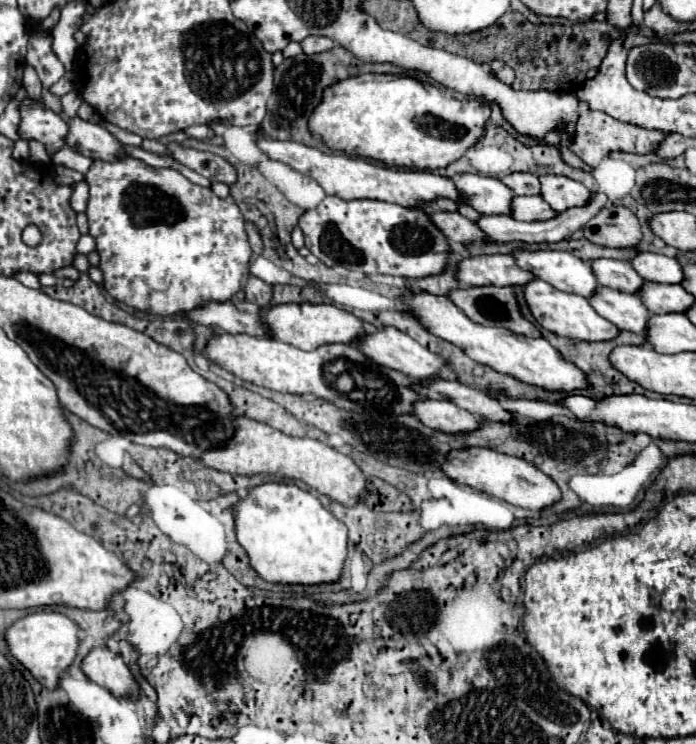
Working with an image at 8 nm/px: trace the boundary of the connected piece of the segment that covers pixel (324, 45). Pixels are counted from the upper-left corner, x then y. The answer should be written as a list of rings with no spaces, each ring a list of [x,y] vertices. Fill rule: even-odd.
[[[307,37],[301,41],[301,47],[307,55],[311,53],[321,53],[321,51],[329,51],[333,47],[333,41],[327,37]]]

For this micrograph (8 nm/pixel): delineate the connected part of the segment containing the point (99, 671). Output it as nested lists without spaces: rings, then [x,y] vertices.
[[[107,647],[93,649],[83,661],[83,671],[93,683],[105,687],[117,697],[129,697],[137,685],[133,671]]]

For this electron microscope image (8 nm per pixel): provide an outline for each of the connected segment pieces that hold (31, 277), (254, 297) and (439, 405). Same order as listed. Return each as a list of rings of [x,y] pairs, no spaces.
[[[23,271],[23,273],[17,273],[17,275],[15,275],[15,279],[17,279],[17,281],[21,281],[23,285],[31,287],[31,289],[41,289],[39,277],[37,277],[35,273],[27,273],[27,271]]]
[[[249,277],[245,283],[245,297],[249,303],[255,303],[259,307],[269,307],[273,297],[273,287],[257,277]]]
[[[425,399],[425,401],[415,403],[413,413],[423,425],[427,425],[435,431],[451,433],[451,435],[479,429],[479,421],[475,419],[475,415],[471,415],[469,411],[457,407],[451,401]]]

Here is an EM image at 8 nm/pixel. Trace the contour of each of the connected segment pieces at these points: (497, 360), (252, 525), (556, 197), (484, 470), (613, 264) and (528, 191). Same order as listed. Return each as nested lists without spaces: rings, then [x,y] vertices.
[[[419,293],[419,295],[407,295],[403,297],[407,305],[411,305],[411,311],[417,321],[421,321],[435,337],[441,337],[457,347],[461,347],[471,359],[477,363],[483,363],[487,367],[493,367],[499,373],[511,375],[527,385],[541,387],[545,391],[563,391],[563,393],[575,393],[589,387],[587,375],[573,365],[571,361],[565,361],[563,355],[547,341],[547,339],[527,339],[523,335],[515,335],[509,329],[503,327],[485,327],[469,317],[451,303],[449,297],[435,297],[431,293]]]
[[[265,483],[253,487],[247,499],[241,499],[235,507],[237,541],[245,547],[251,567],[269,583],[279,585],[321,585],[341,579],[341,571],[347,559],[347,525],[327,511],[315,495],[299,489],[291,483]]]
[[[543,175],[541,177],[541,195],[555,209],[565,211],[571,207],[583,207],[591,199],[591,191],[569,177],[561,175]]]
[[[471,447],[471,449],[463,449],[463,451],[451,451],[447,455],[443,471],[457,483],[469,485],[487,495],[495,495],[495,497],[499,497],[511,505],[523,507],[523,509],[541,511],[541,509],[551,507],[561,501],[561,489],[549,475],[545,475],[543,471],[539,471],[535,465],[527,463],[525,459],[503,455],[493,449]]]
[[[597,259],[597,261],[591,261],[591,267],[603,287],[611,287],[623,293],[635,295],[645,283],[645,279],[627,261]]]
[[[511,173],[501,179],[515,195],[539,195],[539,177],[531,173]]]

